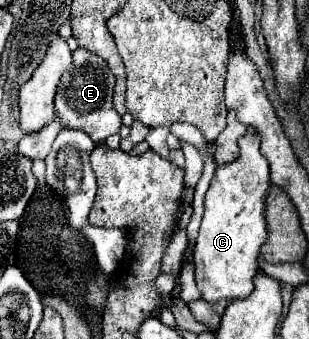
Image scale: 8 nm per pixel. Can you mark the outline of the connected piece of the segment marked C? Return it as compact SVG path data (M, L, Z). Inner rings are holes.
M244 135L238 147L240 155L236 161L216 167L206 193L206 211L194 247L196 285L202 299L208 303L220 299L232 301L252 293L252 279L258 273L258 253L268 237L264 221L264 197L270 187L268 161L258 151L258 135Z

